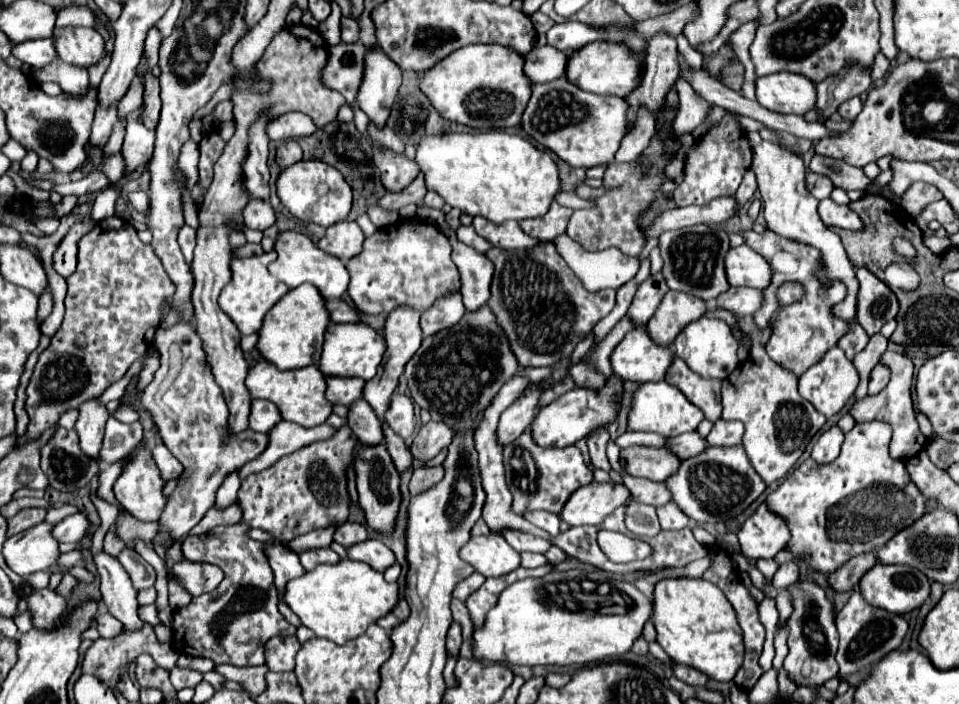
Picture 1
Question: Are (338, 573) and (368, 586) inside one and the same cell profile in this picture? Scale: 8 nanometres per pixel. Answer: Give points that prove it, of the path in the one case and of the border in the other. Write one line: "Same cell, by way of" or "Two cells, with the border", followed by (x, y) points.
Same cell, by way of (359, 577)

